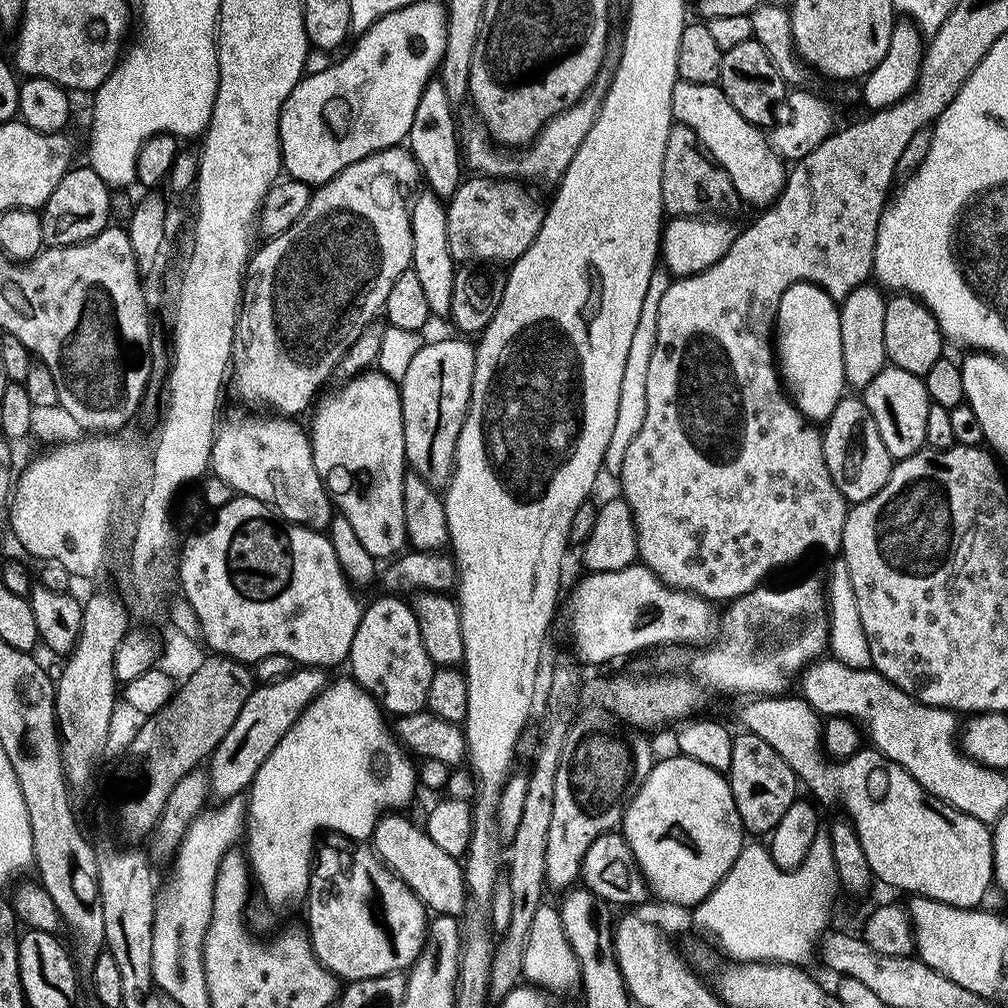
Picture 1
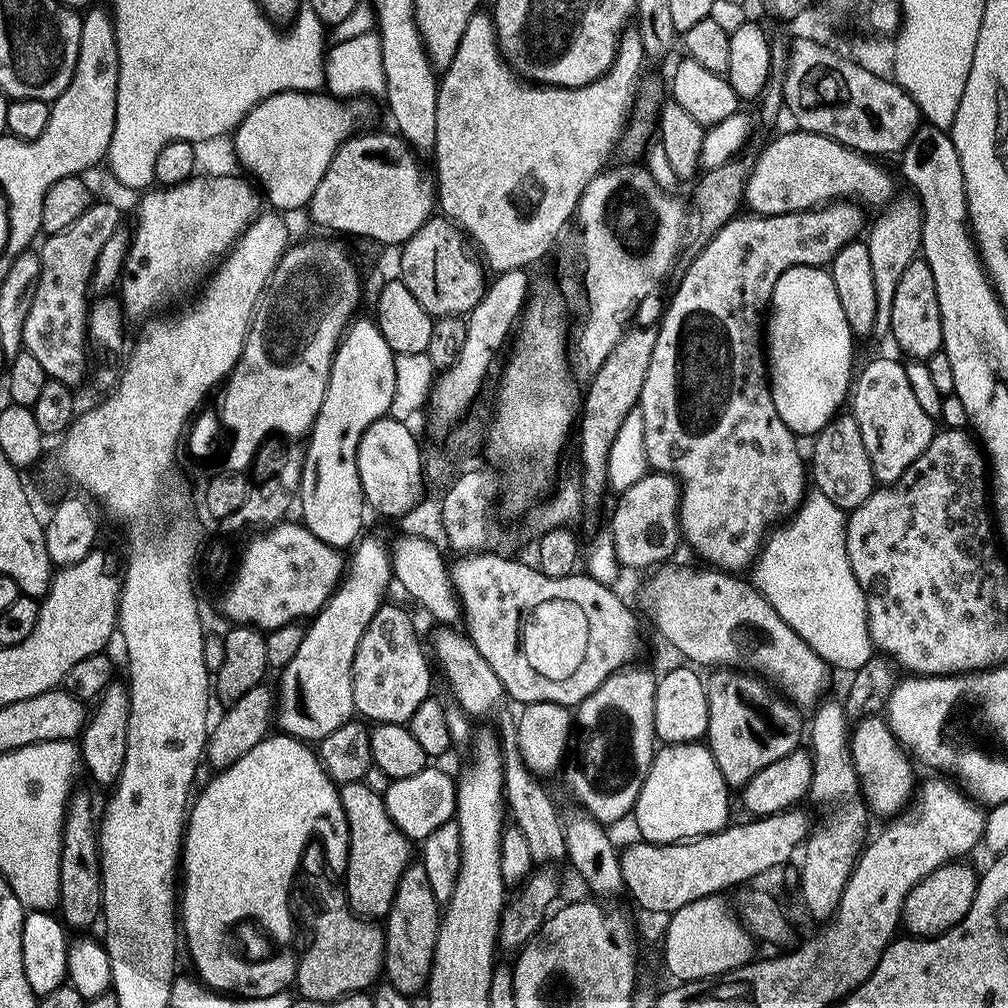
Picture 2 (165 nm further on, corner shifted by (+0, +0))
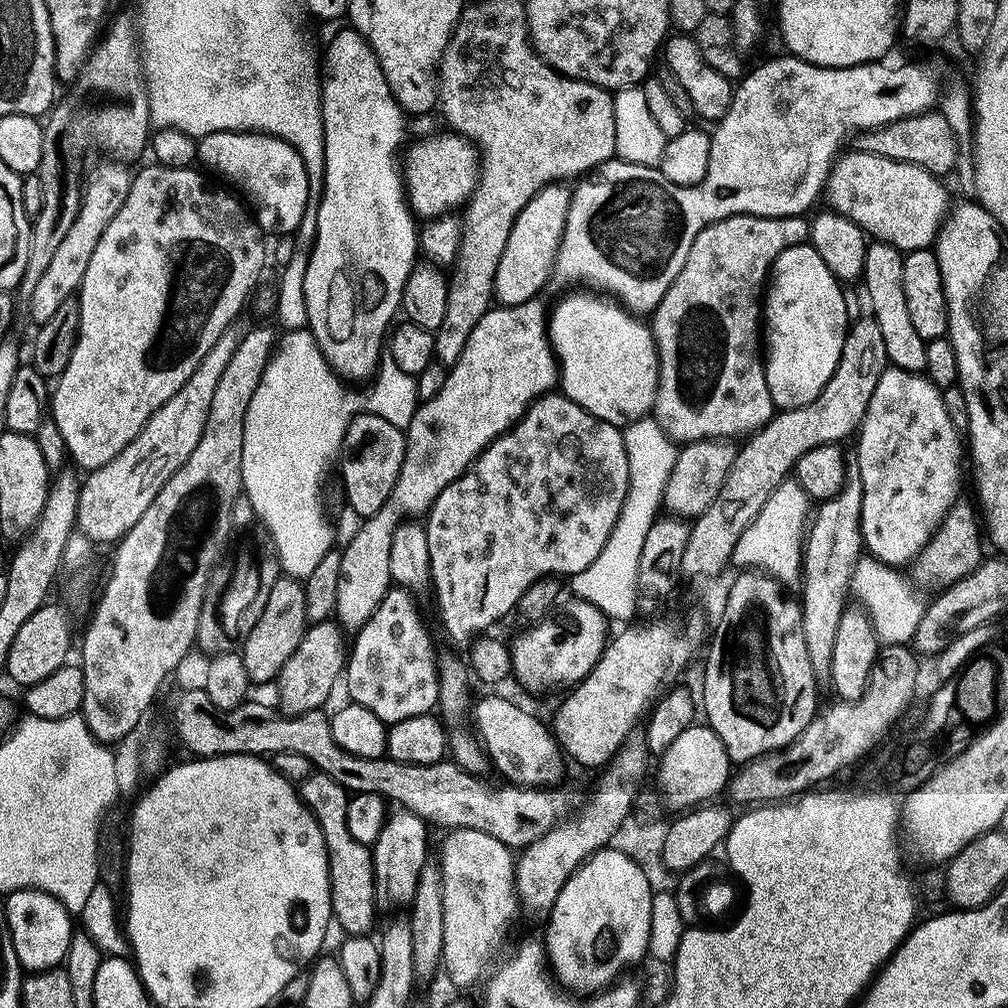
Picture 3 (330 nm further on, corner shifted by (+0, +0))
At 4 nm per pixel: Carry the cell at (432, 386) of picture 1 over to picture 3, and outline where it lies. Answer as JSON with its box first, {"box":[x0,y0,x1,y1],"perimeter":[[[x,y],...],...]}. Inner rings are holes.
{"box":[492,183,572,308],"perimeter":[[[567,183],[548,184],[522,208],[522,214],[506,238],[506,250],[498,258],[498,270],[494,274],[492,295],[497,305],[509,308],[525,304],[527,300],[537,299],[544,286],[552,278],[552,267],[566,230],[566,216],[572,202],[572,191]]]}

